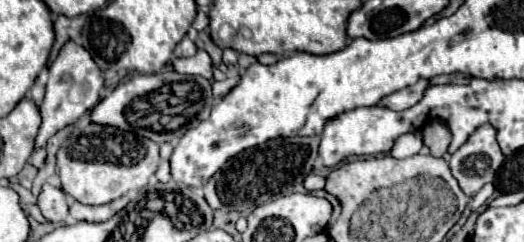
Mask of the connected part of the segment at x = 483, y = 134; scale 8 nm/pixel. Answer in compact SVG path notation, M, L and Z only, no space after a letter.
M481 125L453 155L451 171L467 195L475 195L485 183L495 179L497 169L503 163L503 151L495 141L495 129Z

